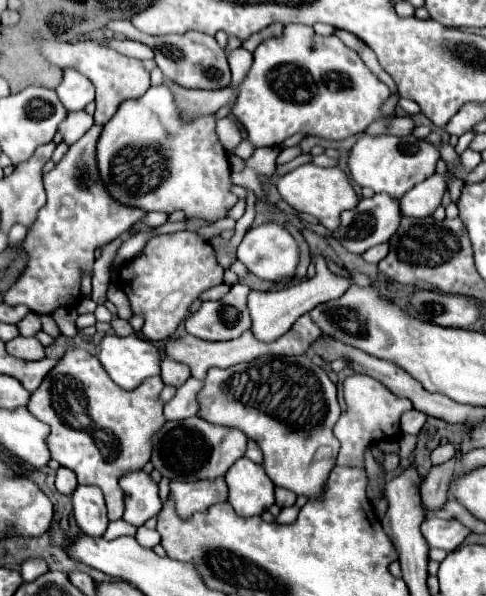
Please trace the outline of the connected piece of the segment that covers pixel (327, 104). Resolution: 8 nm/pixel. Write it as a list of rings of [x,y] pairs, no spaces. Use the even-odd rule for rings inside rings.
[[[288,25],[288,27],[284,29],[284,35],[282,35],[280,39],[268,39],[268,41],[264,41],[264,43],[254,51],[254,63],[252,63],[248,75],[242,79],[240,85],[228,85],[228,87],[224,87],[224,89],[214,89],[214,91],[208,91],[208,89],[192,89],[192,91],[190,91],[190,89],[186,89],[186,87],[180,87],[180,85],[176,85],[176,83],[172,83],[172,81],[164,81],[164,83],[170,87],[170,91],[174,93],[174,99],[178,101],[176,107],[182,111],[182,115],[180,115],[182,121],[194,119],[194,117],[202,117],[202,115],[208,115],[208,113],[216,113],[220,107],[230,107],[232,117],[246,129],[248,141],[250,141],[252,145],[256,145],[256,147],[278,147],[284,139],[292,137],[292,135],[296,135],[296,133],[314,135],[314,137],[322,137],[322,139],[328,139],[328,141],[342,141],[342,139],[348,139],[348,137],[352,137],[352,135],[358,135],[358,133],[366,131],[366,127],[368,127],[370,123],[382,119],[382,117],[384,117],[382,105],[384,105],[384,101],[390,97],[390,89],[388,89],[380,79],[376,79],[376,77],[370,73],[370,69],[362,63],[362,59],[358,57],[356,51],[352,51],[350,47],[346,47],[336,35],[320,37],[320,35],[314,33],[312,27],[306,27],[306,25]]]

